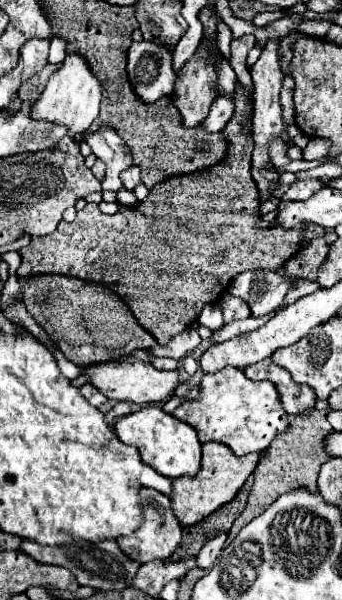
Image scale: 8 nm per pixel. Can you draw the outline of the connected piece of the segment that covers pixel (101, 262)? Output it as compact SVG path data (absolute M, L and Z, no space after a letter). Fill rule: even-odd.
M237 84L233 102L235 114L221 130L223 138L227 138L227 154L223 156L223 162L217 162L215 166L209 166L201 172L167 178L155 184L153 190L149 190L149 196L135 208L125 208L119 204L117 214L103 214L97 204L87 204L83 210L77 212L77 218L71 224L61 220L53 234L33 238L33 244L21 250L23 262L17 270L17 276L27 278L35 274L65 274L109 286L125 300L139 324L149 330L161 346L165 346L175 334L183 332L191 322L199 318L205 304L219 300L235 274L255 268L277 270L297 252L305 238L323 236L325 230L321 226L309 226L307 229L297 226L290 230L283 230L281 227L263 230L257 228L257 224L261 222L257 186L249 172L253 140L247 140L247 128L243 124L243 120L249 120L251 128L253 94L247 94L247 90ZM217 250L225 250L227 254L219 262L211 262L211 256L217 254Z

